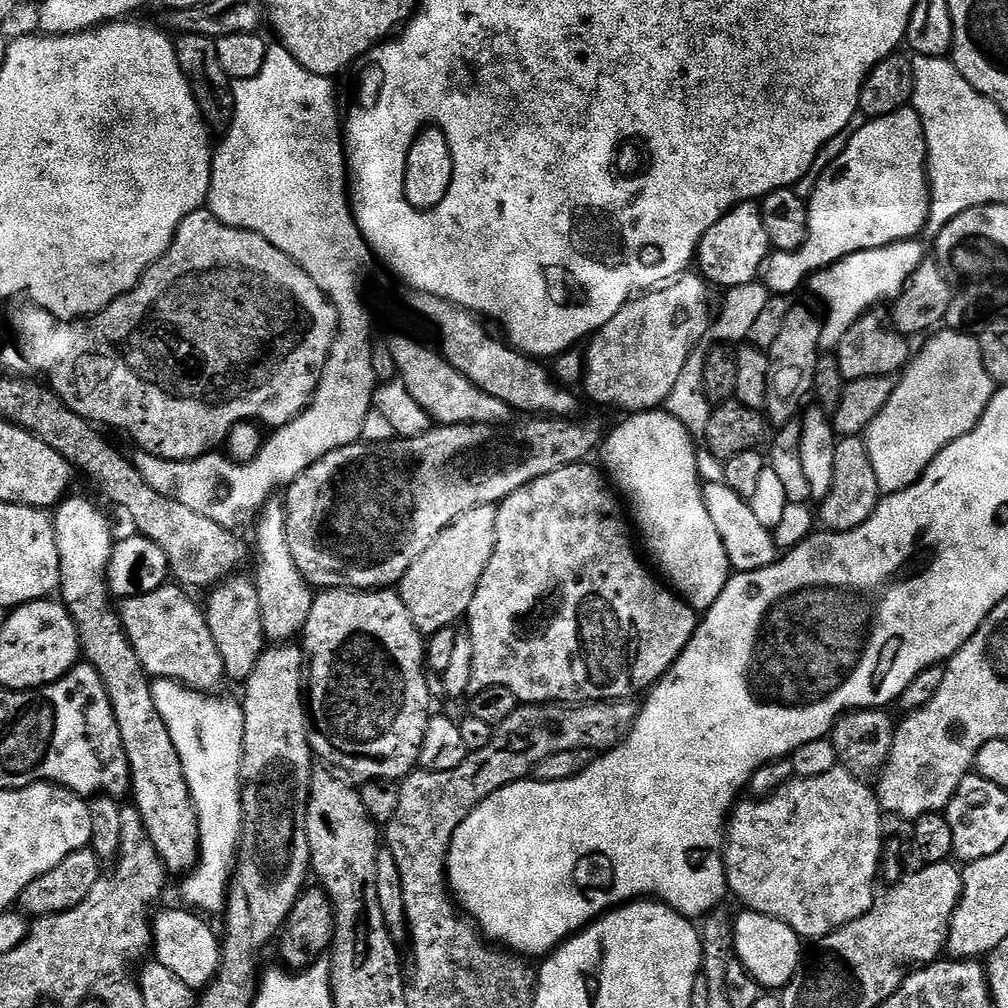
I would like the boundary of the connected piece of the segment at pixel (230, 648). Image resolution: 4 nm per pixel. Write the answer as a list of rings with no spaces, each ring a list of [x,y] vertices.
[[[233,574],[227,580],[221,580],[207,593],[208,608],[206,604],[203,609],[210,634],[214,638],[214,646],[218,646],[218,654],[222,654],[225,677],[229,681],[240,680],[239,682],[246,682],[252,677],[254,666],[258,666],[258,658],[266,647],[256,581],[251,575],[244,575]]]

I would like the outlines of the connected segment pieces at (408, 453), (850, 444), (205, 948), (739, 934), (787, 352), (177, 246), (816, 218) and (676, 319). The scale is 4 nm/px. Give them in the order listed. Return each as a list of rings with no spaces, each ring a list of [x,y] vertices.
[[[528,418],[525,424],[520,424],[516,429],[512,426],[485,426],[482,424],[457,424],[455,426],[432,426],[428,432],[408,439],[393,438],[387,443],[357,442],[346,445],[345,448],[334,449],[318,462],[314,462],[309,469],[302,473],[286,488],[284,500],[284,517],[286,518],[286,538],[290,546],[290,554],[309,584],[320,590],[330,588],[351,588],[353,590],[388,590],[399,585],[400,579],[414,566],[414,562],[438,538],[446,526],[450,526],[466,510],[474,510],[478,506],[487,504],[499,505],[514,490],[542,478],[546,474],[554,474],[554,470],[565,468],[571,464],[578,464],[589,459],[592,451],[599,449],[602,444],[602,432],[596,424],[579,424],[576,418]]]
[[[846,436],[837,439],[834,450],[834,482],[830,486],[830,494],[819,505],[818,520],[829,532],[849,532],[874,514],[880,505],[882,493],[878,486],[878,478],[874,478],[874,466],[870,462],[867,443],[860,436]]]
[[[172,908],[169,910],[169,912],[164,912],[155,917],[154,923],[152,925],[152,938],[154,941],[154,956],[155,959],[165,968],[168,970],[172,971],[174,975],[176,975],[183,983],[186,984],[186,986],[192,988],[193,990],[203,990],[208,987],[208,983],[216,977],[216,971],[220,968],[220,949],[222,947],[221,941],[218,939],[217,933],[216,936],[214,933],[212,933],[212,928],[210,925],[207,924],[206,921],[204,920],[199,920],[204,919],[201,918],[195,911],[192,910],[183,910],[184,912],[179,912],[178,909]]]
[[[751,910],[741,911],[741,916],[735,917],[736,925],[734,926],[734,956],[735,959],[742,965],[746,966],[748,973],[760,983],[761,989],[764,990],[783,990],[787,988],[796,973],[802,967],[802,956],[800,960],[800,944],[802,938],[790,926],[786,926],[786,922],[782,922],[778,918],[770,918],[763,916],[761,912]]]
[[[796,308],[783,317],[780,332],[772,348],[766,352],[768,357],[768,402],[766,416],[776,426],[783,426],[801,415],[804,399],[810,396],[815,382],[815,368],[818,359],[816,348],[820,342],[821,321],[816,320],[804,308]]]
[[[201,210],[186,217],[182,226],[176,231],[176,238],[167,252],[148,269],[144,279],[131,292],[119,296],[99,315],[100,324],[96,324],[96,340],[100,340],[100,344],[96,344],[96,352],[104,352],[104,356],[92,356],[92,360],[88,360],[84,368],[88,368],[88,372],[92,372],[92,368],[116,368],[116,352],[120,352],[120,376],[112,376],[112,372],[108,372],[108,382],[104,380],[104,376],[100,376],[100,386],[98,380],[86,386],[82,378],[84,368],[76,368],[76,372],[68,376],[68,368],[58,368],[58,362],[54,360],[54,350],[40,350],[44,348],[42,344],[36,344],[35,375],[40,378],[48,376],[47,383],[56,397],[83,420],[97,426],[109,424],[110,427],[125,432],[137,444],[135,445],[137,449],[166,460],[194,460],[211,453],[217,447],[215,444],[223,445],[239,424],[261,420],[262,423],[269,424],[269,429],[275,430],[291,423],[311,403],[337,332],[336,308],[315,285],[310,274],[306,274],[306,270],[299,268],[289,256],[278,250],[278,246],[266,242],[266,238],[262,238],[257,232],[226,226],[211,210]]]
[[[899,108],[894,114],[869,119],[850,138],[846,150],[834,158],[834,162],[822,174],[818,186],[812,192],[808,204],[808,241],[787,254],[769,255],[766,265],[766,288],[788,296],[800,288],[807,276],[825,270],[845,260],[855,252],[865,252],[896,244],[900,240],[915,240],[928,227],[928,215],[932,209],[932,193],[928,182],[928,147],[924,127],[915,108]]]
[[[685,274],[679,280],[639,298],[629,300],[628,305],[606,326],[591,337],[587,345],[586,363],[582,377],[582,385],[588,391],[592,400],[600,404],[613,404],[616,408],[625,408],[625,413],[650,412],[659,409],[667,401],[674,390],[674,382],[678,382],[678,374],[682,374],[682,366],[697,351],[699,342],[710,328],[710,315],[708,316],[709,285],[703,275]]]

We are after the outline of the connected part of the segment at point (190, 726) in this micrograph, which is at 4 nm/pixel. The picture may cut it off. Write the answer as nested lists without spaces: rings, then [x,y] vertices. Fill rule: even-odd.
[[[153,679],[152,693],[154,706],[158,706],[158,714],[162,714],[162,722],[166,722],[170,738],[174,738],[174,750],[178,750],[182,758],[182,770],[190,786],[200,826],[200,858],[196,867],[183,877],[180,892],[189,909],[220,914],[228,903],[228,885],[232,882],[240,836],[244,832],[240,797],[244,710],[237,701],[235,704],[232,700],[219,700],[216,694],[194,692],[177,680]]]

